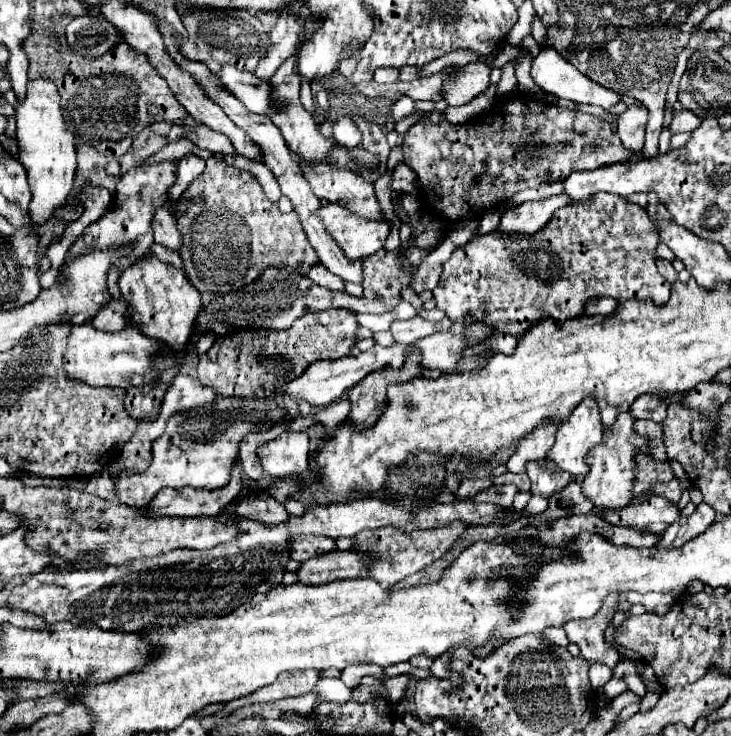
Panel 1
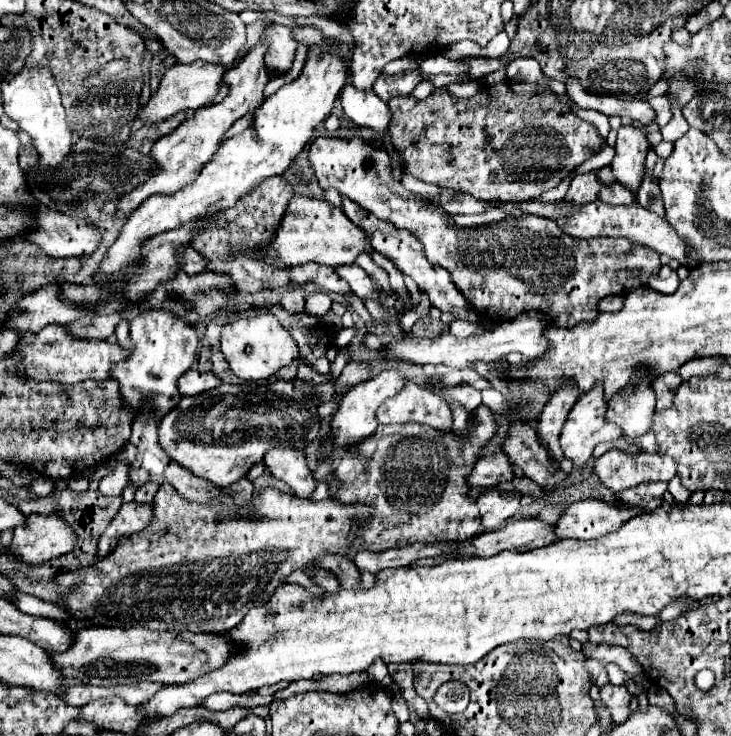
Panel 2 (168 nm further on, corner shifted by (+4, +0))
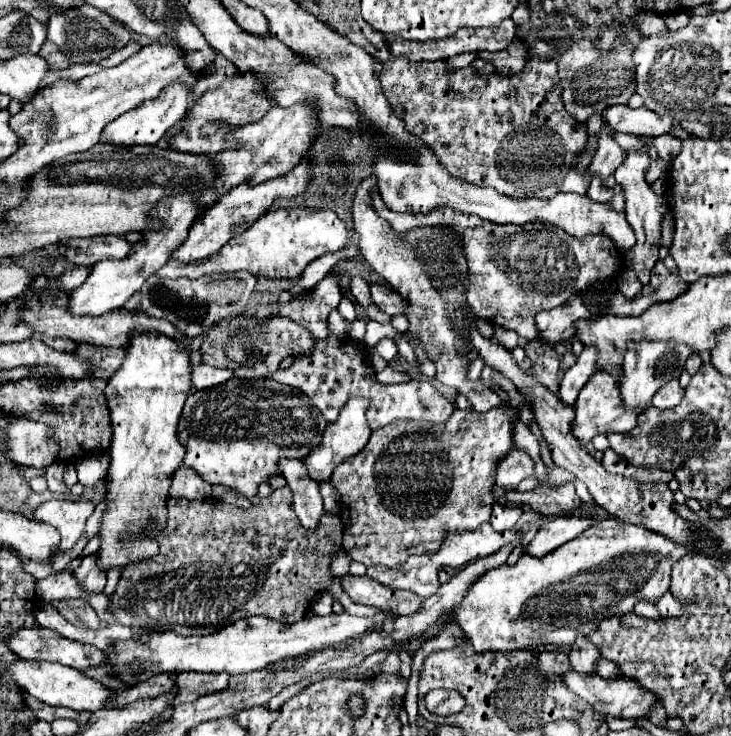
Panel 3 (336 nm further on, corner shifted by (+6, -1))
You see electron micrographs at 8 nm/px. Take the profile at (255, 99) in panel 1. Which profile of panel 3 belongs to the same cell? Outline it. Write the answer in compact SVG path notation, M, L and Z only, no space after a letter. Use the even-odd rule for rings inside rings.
M171 84L169 88L165 88L165 92L161 96L157 96L157 100L145 100L145 104L133 108L133 112L125 112L117 120L113 120L113 124L107 124L103 128L101 140L111 142L111 144L125 144L125 146L157 144L169 128L173 128L179 120L185 118L185 112L189 112L191 94L193 94L193 90L185 88L185 84Z

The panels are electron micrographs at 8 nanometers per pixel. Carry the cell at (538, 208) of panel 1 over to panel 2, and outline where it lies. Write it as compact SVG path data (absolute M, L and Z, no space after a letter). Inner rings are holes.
M597 169L587 173L587 175L575 175L573 181L571 181L571 187L569 187L569 193L565 199L575 199L575 205L577 203L591 203L599 197L599 191L603 187L603 183L599 181L597 177Z

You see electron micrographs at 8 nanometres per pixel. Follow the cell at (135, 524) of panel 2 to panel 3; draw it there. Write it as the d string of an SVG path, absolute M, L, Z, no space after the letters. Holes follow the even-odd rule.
M97 552L83 556L75 576L87 592L101 592L105 588L105 570L101 570L97 564Z

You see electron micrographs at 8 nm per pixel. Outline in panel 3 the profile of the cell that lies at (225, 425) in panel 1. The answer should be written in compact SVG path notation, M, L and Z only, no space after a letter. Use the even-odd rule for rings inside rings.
M231 378L225 384L219 384L209 390L191 392L185 408L181 412L181 420L177 426L177 438L185 446L185 466L195 470L205 482L221 484L237 490L245 498L257 494L257 486L267 480L267 476L277 474L279 458L299 458L303 460L313 446L321 442L327 420L317 408L313 408L311 400L291 386L279 384L271 378L263 380L237 380Z

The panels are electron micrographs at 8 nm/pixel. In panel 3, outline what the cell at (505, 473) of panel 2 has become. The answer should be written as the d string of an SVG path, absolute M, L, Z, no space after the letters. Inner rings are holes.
M511 450L495 468L495 484L503 490L515 490L523 478L533 476L533 460L523 450Z

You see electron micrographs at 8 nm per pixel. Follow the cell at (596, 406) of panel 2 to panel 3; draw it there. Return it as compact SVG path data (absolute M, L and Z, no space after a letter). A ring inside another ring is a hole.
M595 372L587 384L583 386L583 390L577 396L575 402L575 420L571 426L571 434L585 446L591 444L591 440L597 434L613 434L613 432L629 432L631 428L635 428L637 424L637 412L629 412L621 398L619 398L619 380L609 376L607 372Z

